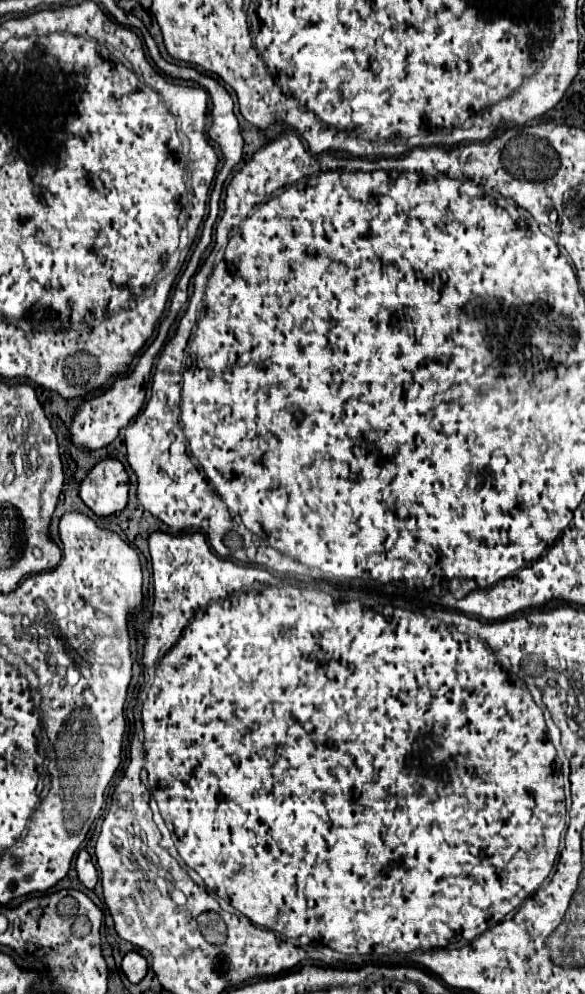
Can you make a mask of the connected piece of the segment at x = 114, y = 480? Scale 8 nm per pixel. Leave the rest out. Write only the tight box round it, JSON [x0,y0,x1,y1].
[80,459,128,517]

